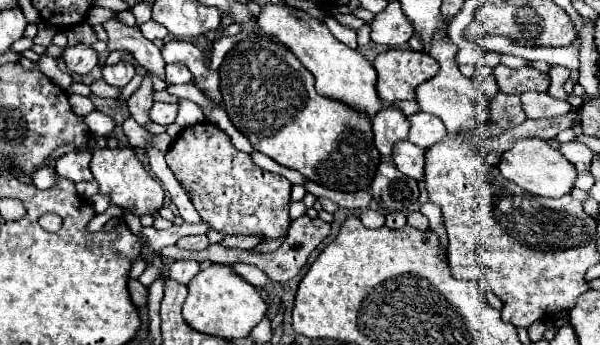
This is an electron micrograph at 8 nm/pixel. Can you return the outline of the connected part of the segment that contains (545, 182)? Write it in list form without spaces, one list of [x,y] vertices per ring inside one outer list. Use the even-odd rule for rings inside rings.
[[[525,138],[525,140],[515,142],[515,146],[511,150],[501,154],[499,170],[501,170],[503,178],[515,182],[529,194],[545,196],[545,198],[565,196],[567,192],[571,192],[571,188],[575,186],[575,180],[577,180],[575,164],[571,164],[559,150],[553,150],[547,144],[547,140],[541,140],[541,138]]]

